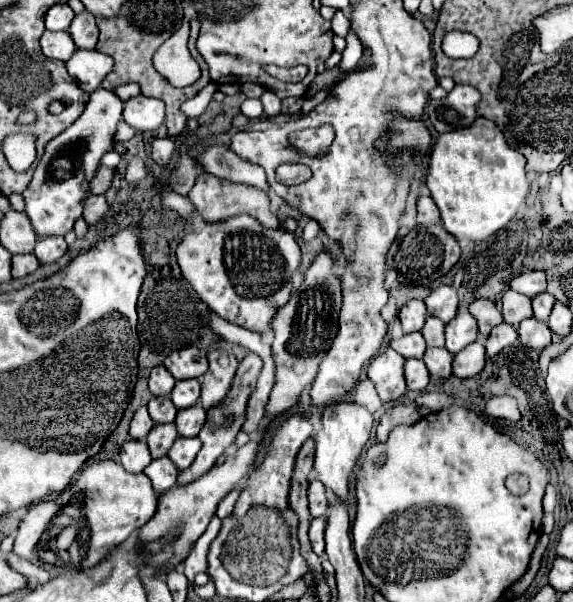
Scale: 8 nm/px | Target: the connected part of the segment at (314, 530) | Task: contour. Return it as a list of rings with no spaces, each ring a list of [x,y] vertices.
[[[313,518],[309,526],[309,542],[317,556],[323,556],[323,548],[325,548],[323,530],[325,530],[325,518]]]

